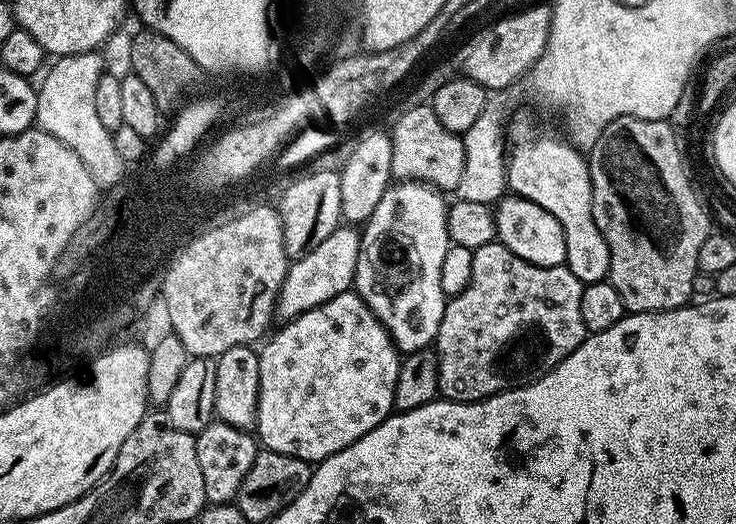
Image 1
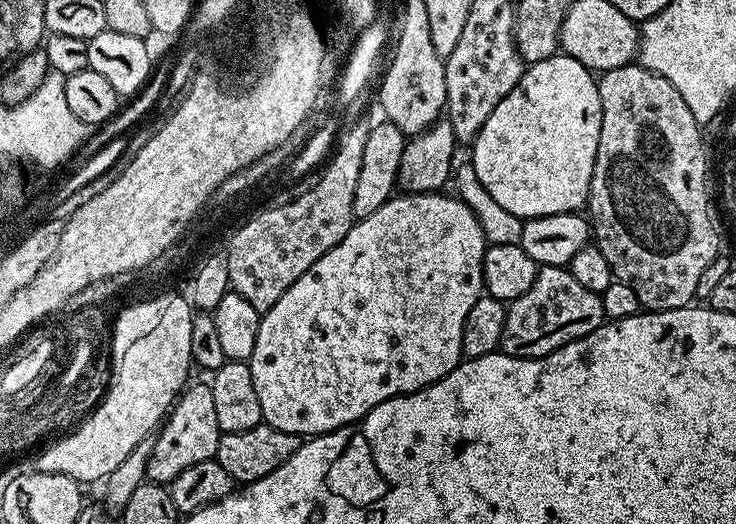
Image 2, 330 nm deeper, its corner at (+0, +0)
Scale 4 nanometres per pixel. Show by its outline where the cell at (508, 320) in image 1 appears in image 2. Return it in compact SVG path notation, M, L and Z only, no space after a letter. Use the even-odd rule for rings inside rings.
M541 267L534 278L534 286L507 305L498 348L508 356L533 360L598 330L605 322L600 293L586 290L567 267Z

